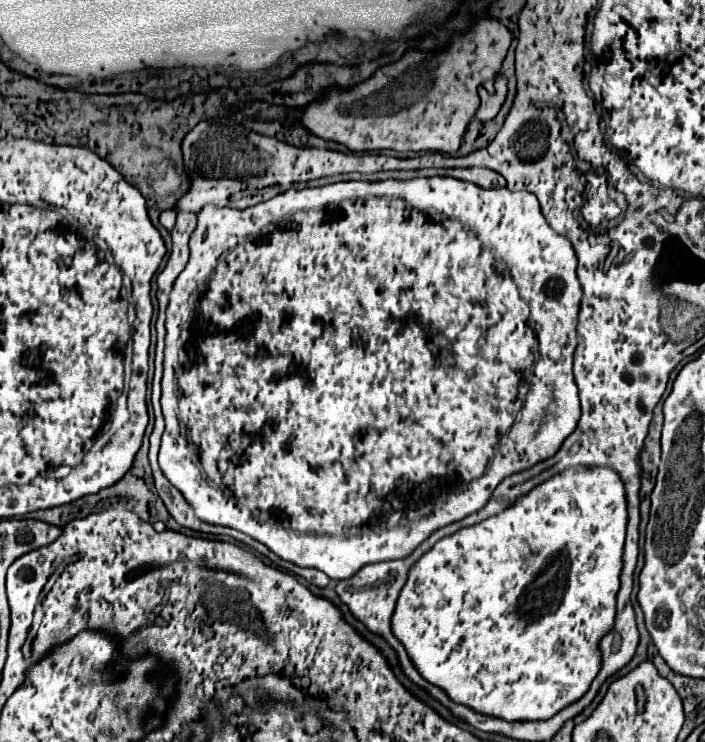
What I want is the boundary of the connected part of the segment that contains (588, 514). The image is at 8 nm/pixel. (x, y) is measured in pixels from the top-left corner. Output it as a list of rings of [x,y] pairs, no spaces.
[[[569,467],[541,485],[533,487],[527,495],[515,499],[511,507],[503,513],[497,513],[477,525],[459,529],[453,535],[443,537],[435,543],[411,569],[407,583],[403,585],[395,611],[391,615],[393,635],[403,643],[409,659],[415,663],[415,669],[425,681],[443,689],[453,703],[465,705],[477,713],[497,717],[503,721],[547,721],[571,703],[579,701],[591,687],[593,679],[601,667],[601,649],[599,641],[615,625],[615,607],[619,577],[623,569],[623,545],[627,531],[627,497],[625,485],[617,471],[611,467]]]

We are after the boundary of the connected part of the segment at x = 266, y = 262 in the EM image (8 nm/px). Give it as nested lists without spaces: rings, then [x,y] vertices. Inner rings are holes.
[[[429,177],[429,179],[411,179],[411,181],[379,181],[379,183],[347,181],[347,183],[335,183],[335,185],[325,185],[325,187],[317,187],[317,189],[301,189],[301,191],[289,189],[289,191],[285,191],[285,193],[281,193],[269,201],[263,201],[263,203],[259,203],[251,209],[243,209],[243,211],[235,211],[229,207],[217,207],[212,204],[205,205],[199,211],[199,223],[197,223],[195,235],[191,237],[189,247],[191,247],[191,259],[189,259],[187,267],[183,269],[183,273],[179,275],[179,279],[175,281],[175,287],[171,291],[171,301],[169,301],[166,309],[164,369],[160,398],[165,429],[161,437],[159,465],[163,469],[163,475],[171,481],[171,485],[183,493],[187,503],[191,503],[195,515],[201,521],[211,523],[211,525],[231,527],[231,529],[237,529],[241,533],[247,533],[253,539],[257,539],[259,543],[267,545],[275,555],[279,555],[285,561],[291,561],[299,567],[319,569],[329,579],[339,581],[339,579],[353,577],[363,565],[407,557],[407,553],[411,553],[415,547],[419,547],[419,543],[423,543],[439,527],[449,525],[453,521],[461,521],[463,517],[479,511],[489,501],[491,493],[495,491],[495,487],[505,477],[519,473],[519,471],[525,471],[525,469],[553,457],[559,451],[561,443],[577,427],[577,421],[581,417],[581,407],[579,407],[577,385],[573,381],[573,369],[571,369],[573,367],[573,351],[577,347],[577,313],[579,313],[579,303],[581,303],[581,295],[583,295],[579,279],[577,279],[577,257],[575,257],[575,251],[573,251],[569,239],[555,233],[551,229],[551,225],[545,221],[541,207],[539,207],[539,201],[529,191],[483,189],[483,187],[477,187],[473,183],[451,179],[451,177]],[[491,249],[497,249],[499,253],[491,251]],[[213,307],[215,307],[215,313],[209,315],[207,311],[211,311]],[[197,317],[203,317],[205,321],[213,323],[219,329],[219,333],[213,337],[199,335],[199,325],[193,327]]]

